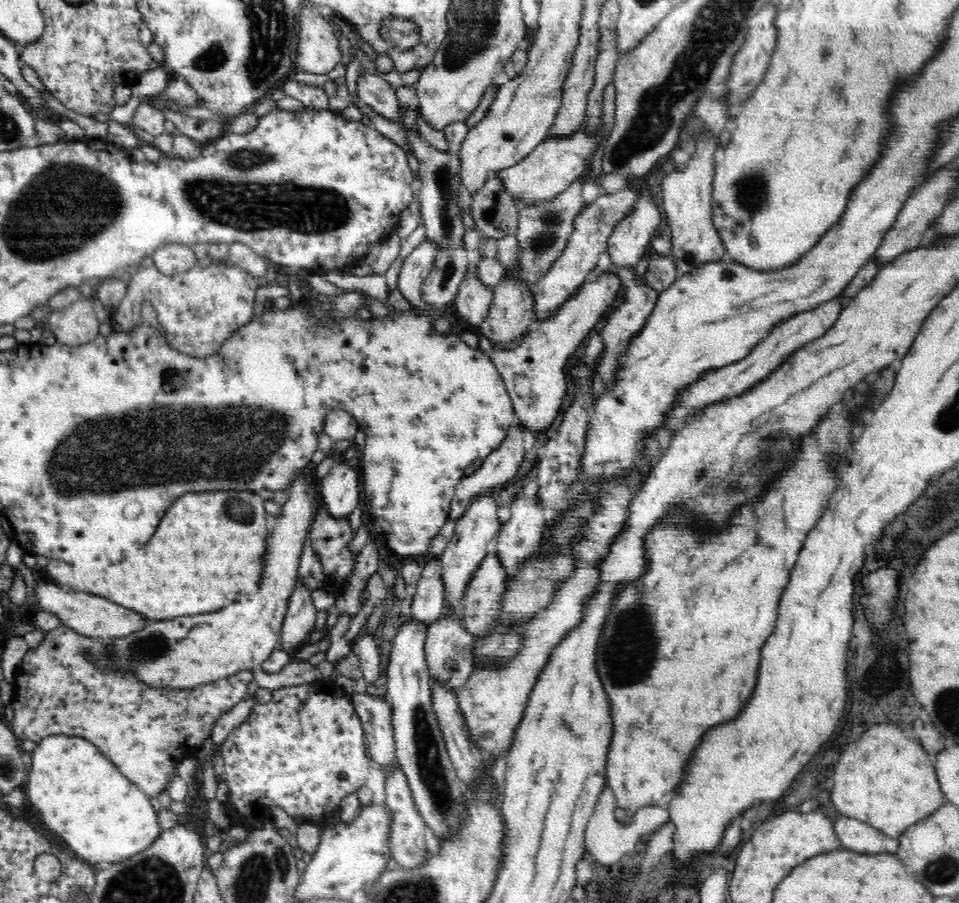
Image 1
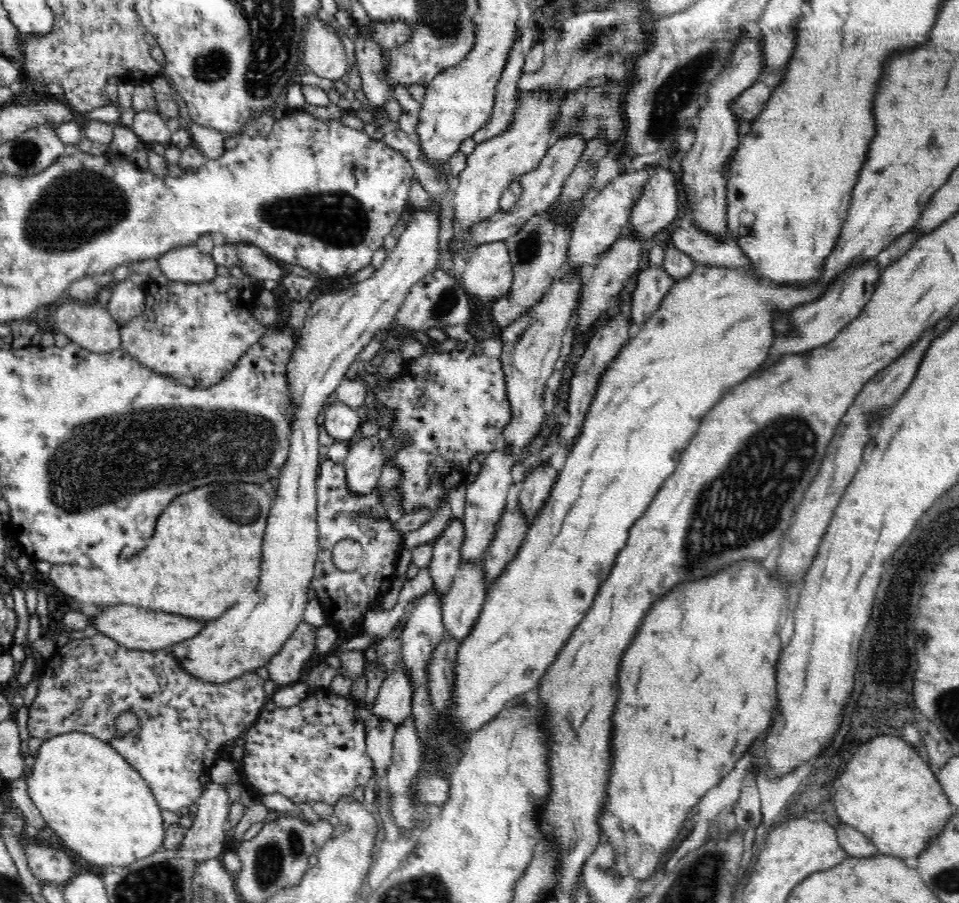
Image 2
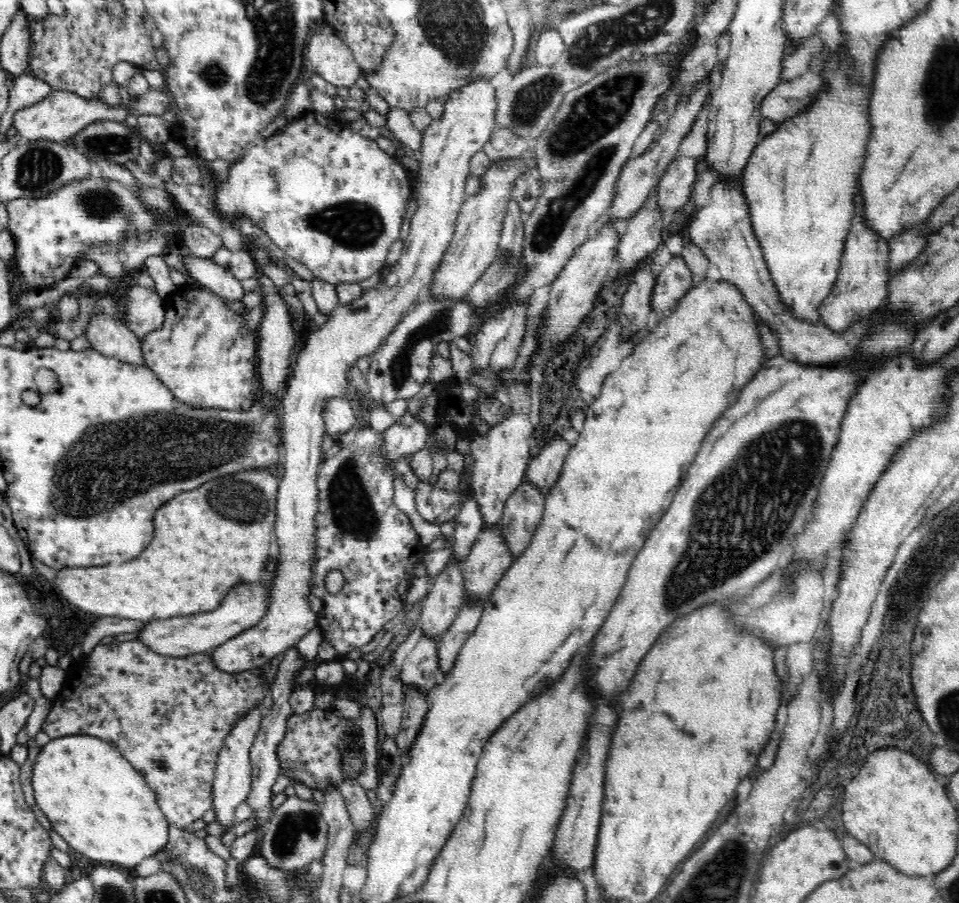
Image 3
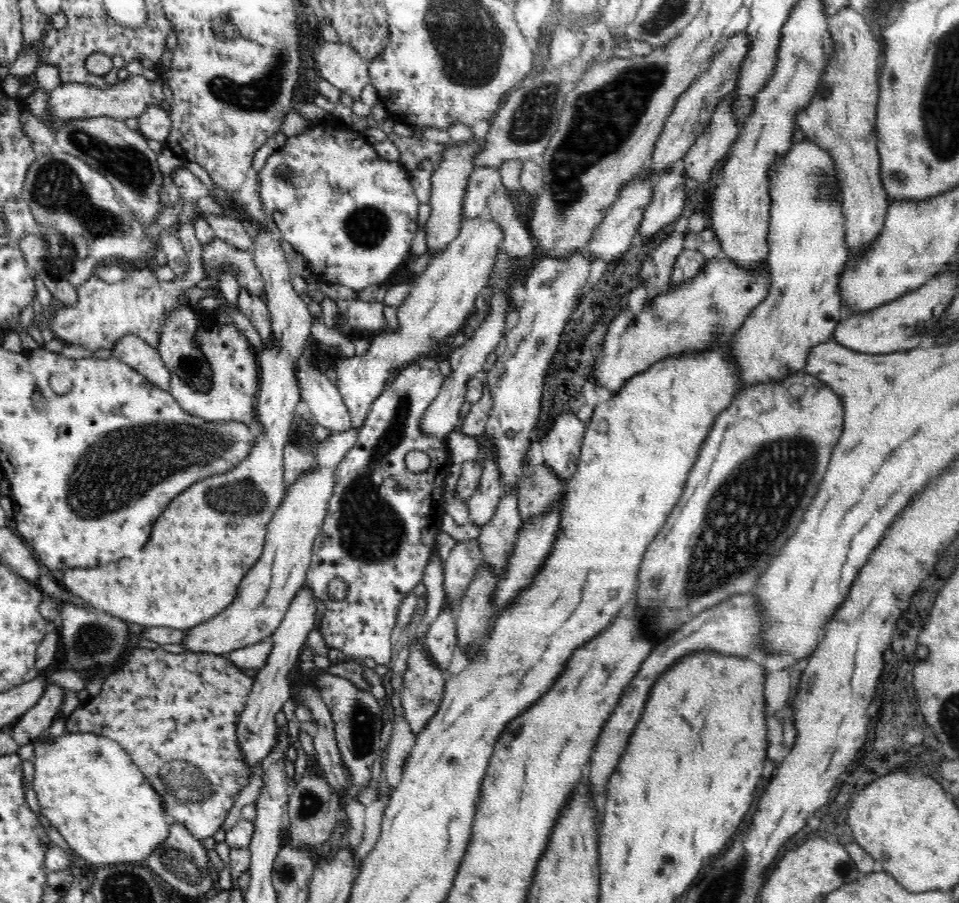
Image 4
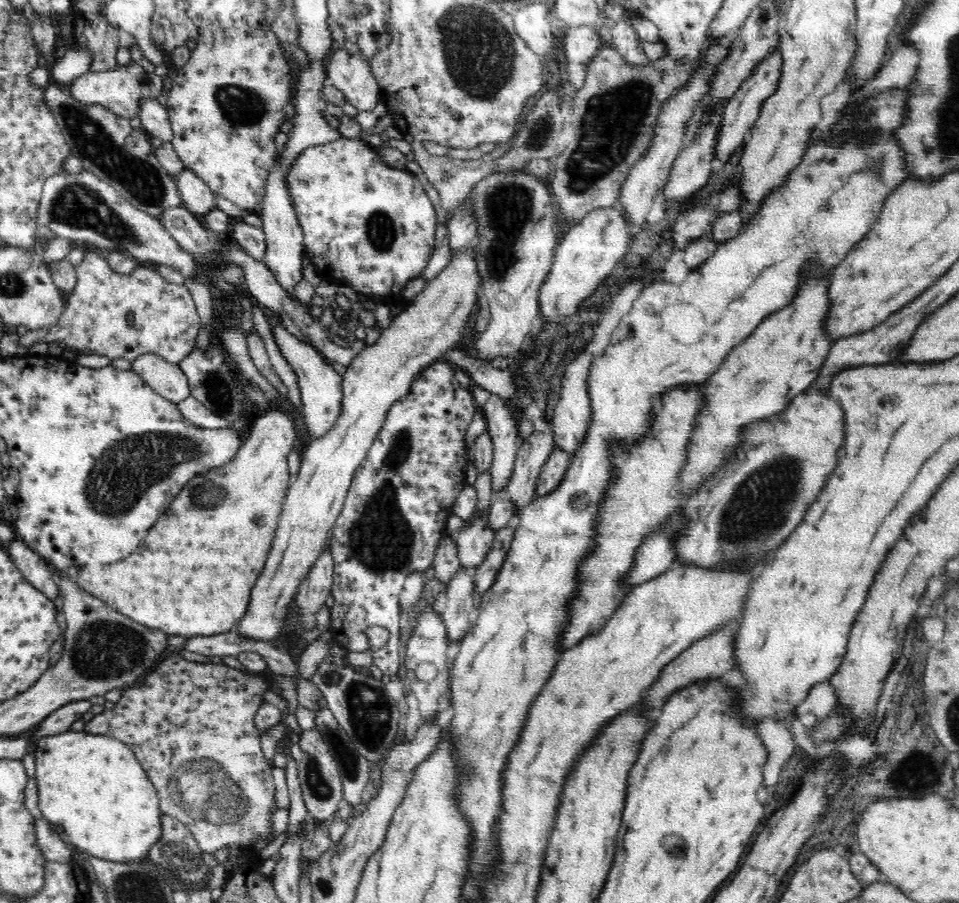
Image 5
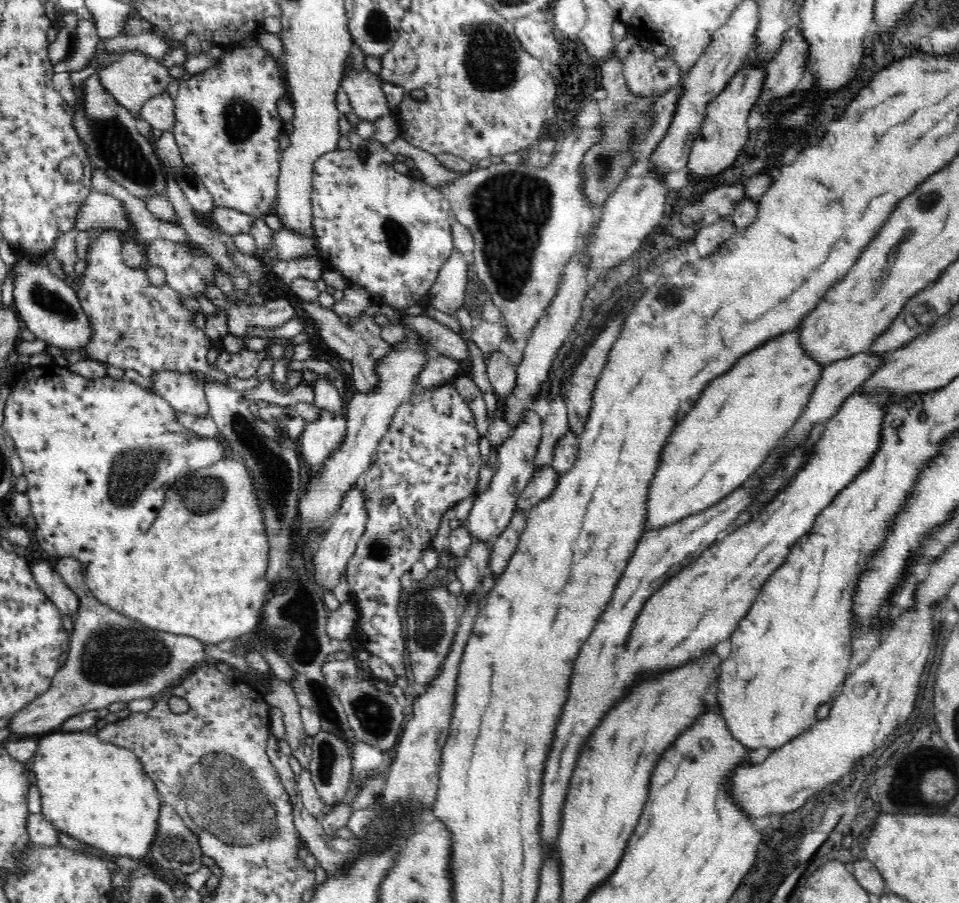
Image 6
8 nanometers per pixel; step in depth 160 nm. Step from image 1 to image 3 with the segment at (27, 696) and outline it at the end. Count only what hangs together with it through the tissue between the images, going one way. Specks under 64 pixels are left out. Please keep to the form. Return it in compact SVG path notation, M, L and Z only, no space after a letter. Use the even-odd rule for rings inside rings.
M140 641L99 644L90 656L81 658L80 666L66 672L63 689L52 701L41 730L52 739L90 735L114 745L146 779L169 824L190 829L194 820L212 810L212 780L225 738L246 711L260 705L269 693L259 673L220 671L209 652L186 657L162 656Z

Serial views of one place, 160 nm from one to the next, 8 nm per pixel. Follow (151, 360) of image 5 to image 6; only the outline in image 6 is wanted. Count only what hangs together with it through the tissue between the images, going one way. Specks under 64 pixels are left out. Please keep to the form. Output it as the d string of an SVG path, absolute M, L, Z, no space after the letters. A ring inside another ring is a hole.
M156 372L150 376L155 392L166 399L176 412L210 418L206 393L194 372Z

